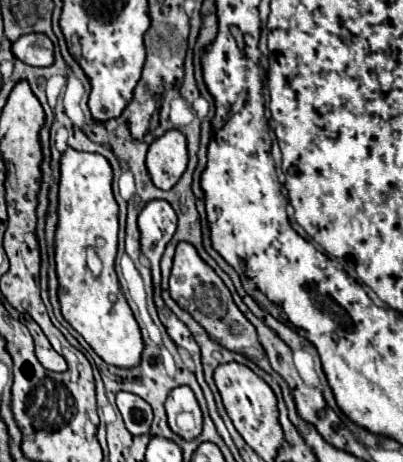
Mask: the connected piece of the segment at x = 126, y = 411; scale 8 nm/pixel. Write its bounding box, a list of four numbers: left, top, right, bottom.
[116,391,152,435]

